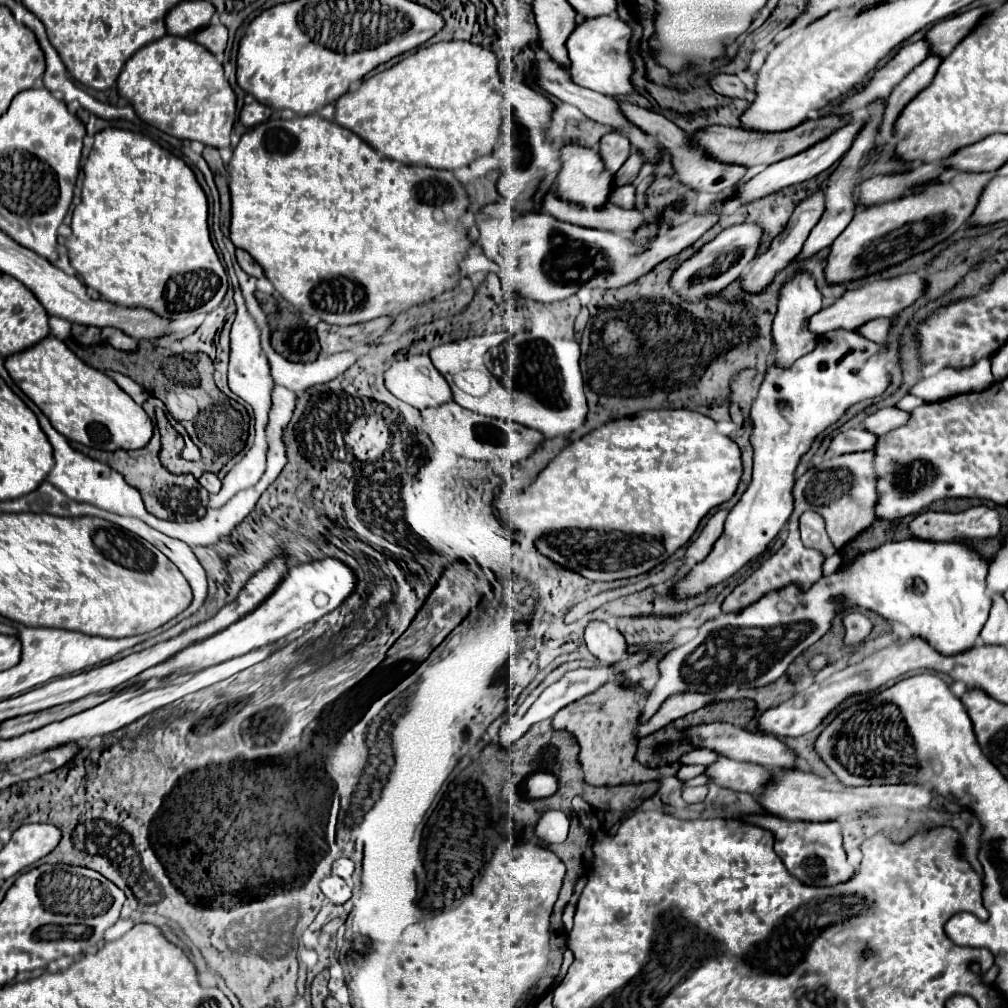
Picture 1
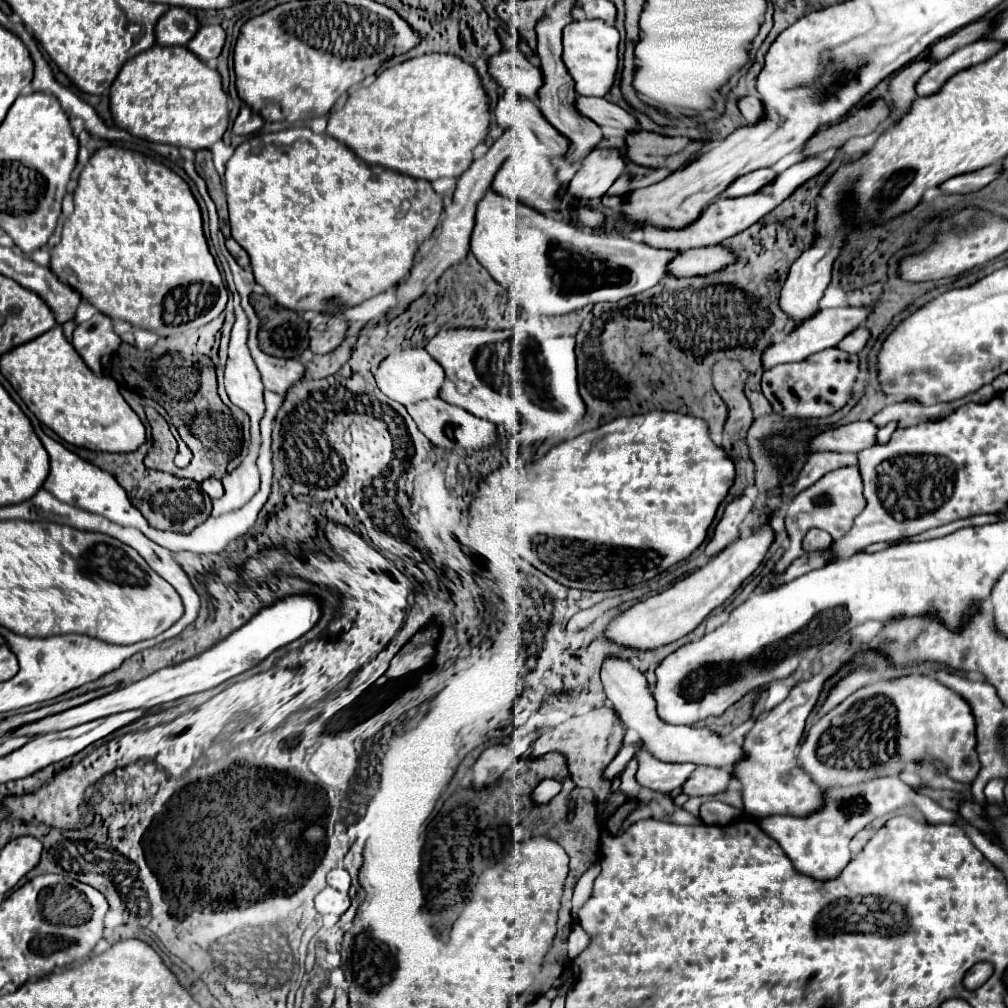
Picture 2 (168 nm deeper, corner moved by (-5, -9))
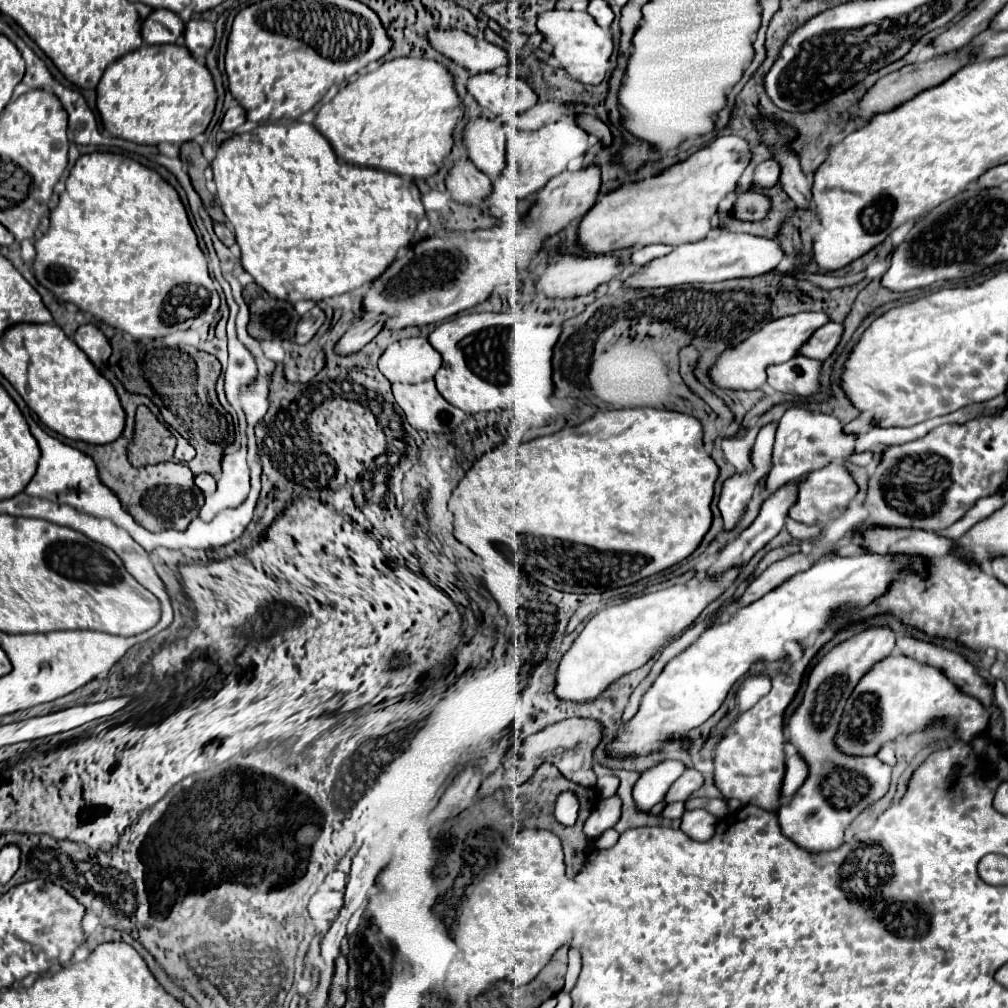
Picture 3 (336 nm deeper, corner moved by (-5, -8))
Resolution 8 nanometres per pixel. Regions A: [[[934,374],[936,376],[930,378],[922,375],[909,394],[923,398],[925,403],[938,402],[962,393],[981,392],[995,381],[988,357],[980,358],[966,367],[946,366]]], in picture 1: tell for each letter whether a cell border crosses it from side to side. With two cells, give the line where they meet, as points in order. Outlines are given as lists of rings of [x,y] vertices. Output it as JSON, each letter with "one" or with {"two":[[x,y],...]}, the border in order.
{"A":"one"}

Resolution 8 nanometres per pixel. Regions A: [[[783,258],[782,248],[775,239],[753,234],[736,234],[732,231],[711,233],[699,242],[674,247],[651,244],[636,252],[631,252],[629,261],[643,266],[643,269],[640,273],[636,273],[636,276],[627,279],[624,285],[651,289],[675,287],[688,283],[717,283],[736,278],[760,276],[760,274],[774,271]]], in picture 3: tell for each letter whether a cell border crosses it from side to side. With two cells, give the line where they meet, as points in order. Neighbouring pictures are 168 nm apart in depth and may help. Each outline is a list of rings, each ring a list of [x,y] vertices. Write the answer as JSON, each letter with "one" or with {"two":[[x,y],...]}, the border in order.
{"A":{"two":[[673,247],[665,255],[651,259],[643,266]]}}

